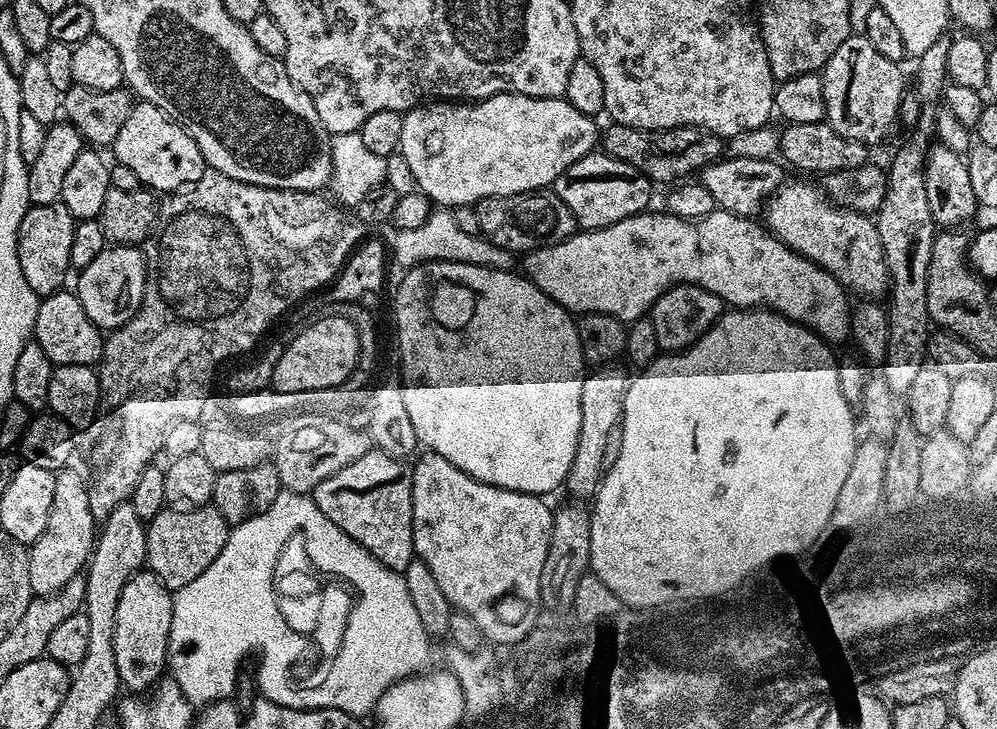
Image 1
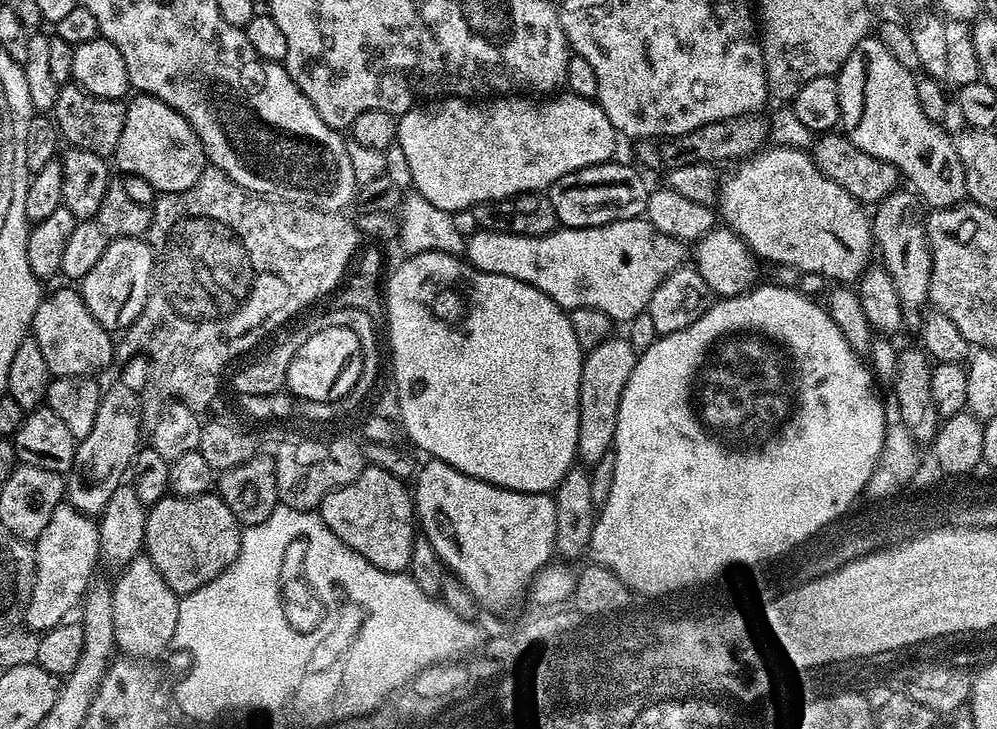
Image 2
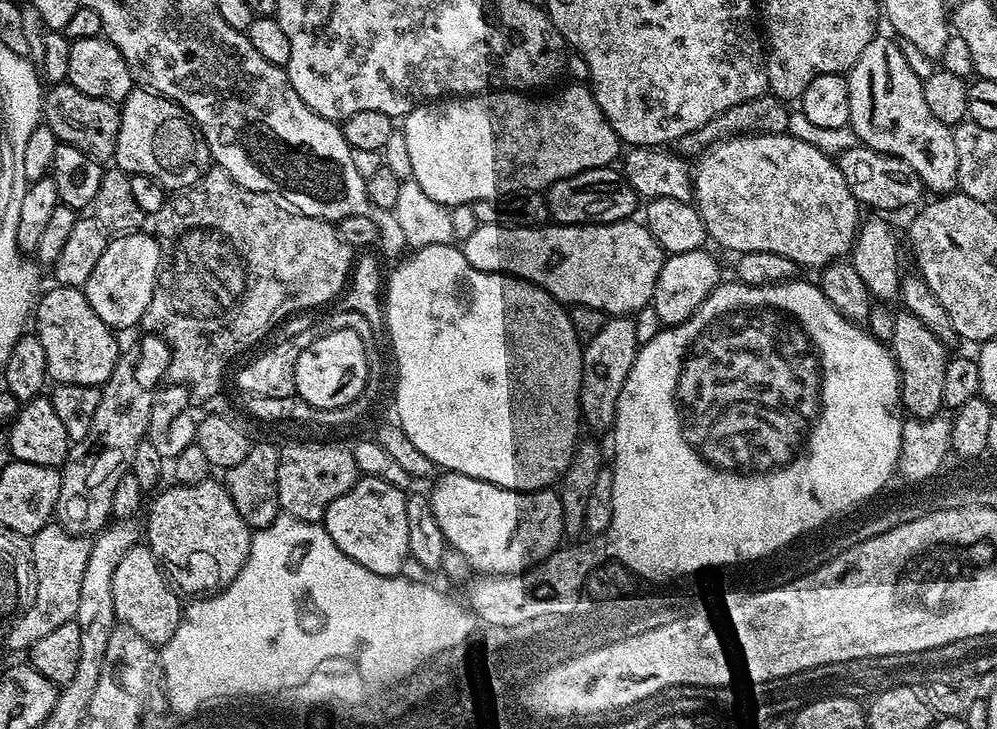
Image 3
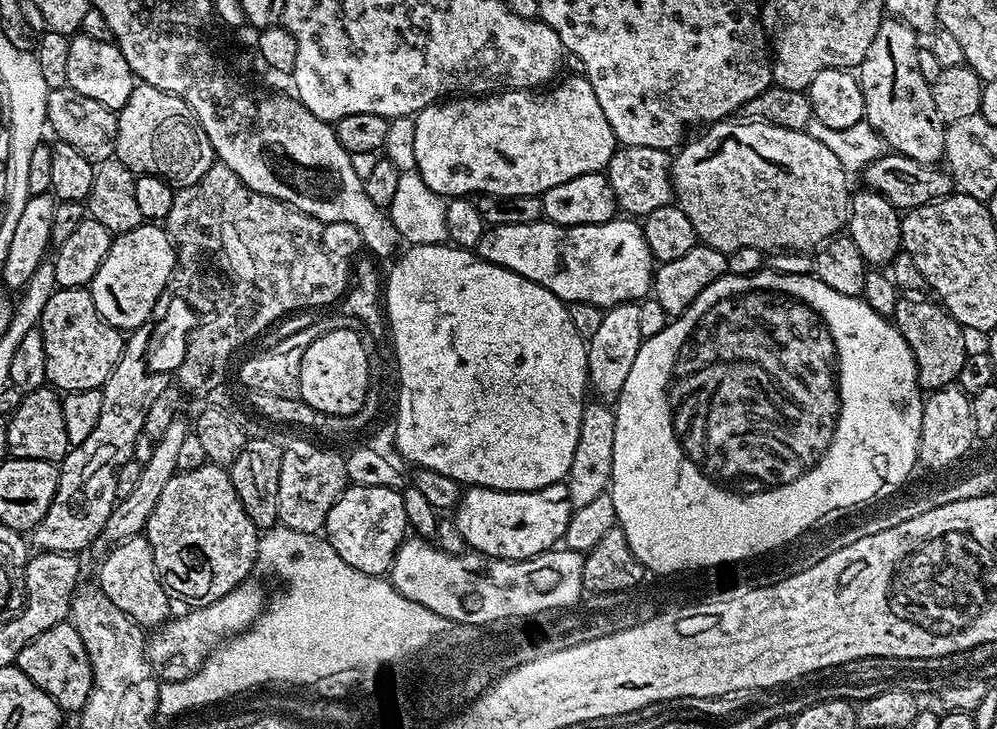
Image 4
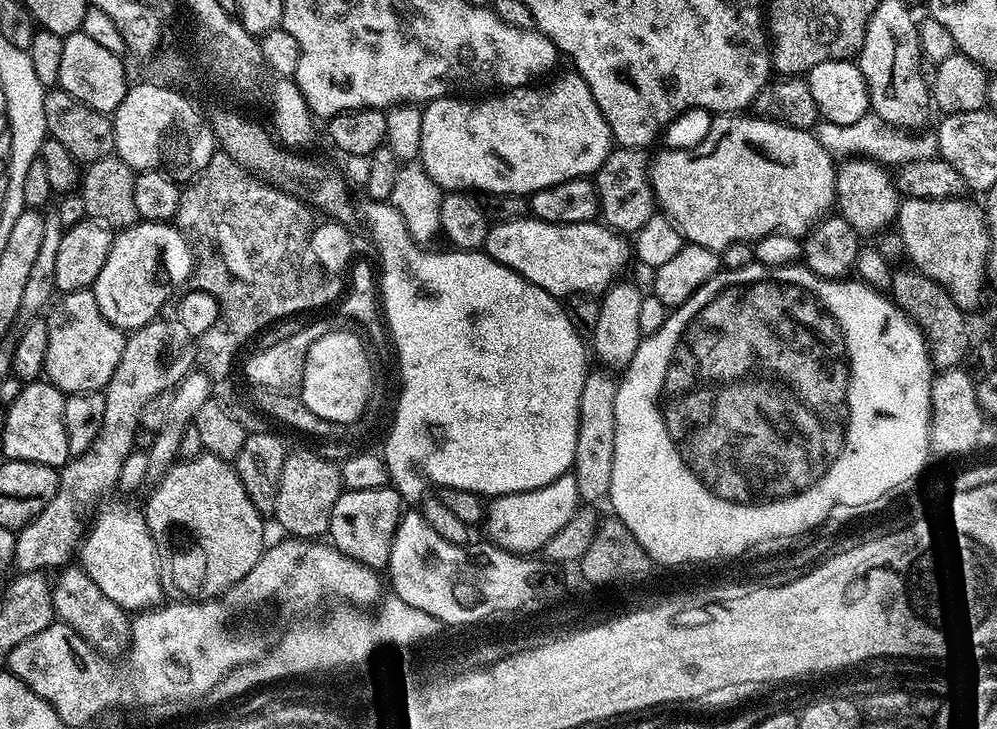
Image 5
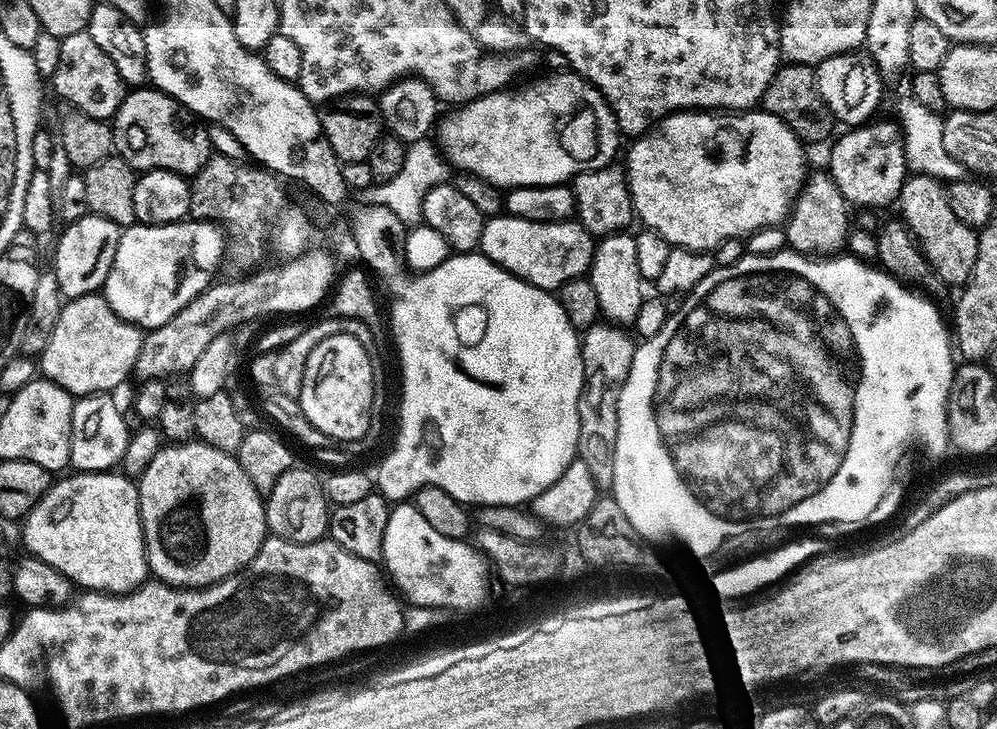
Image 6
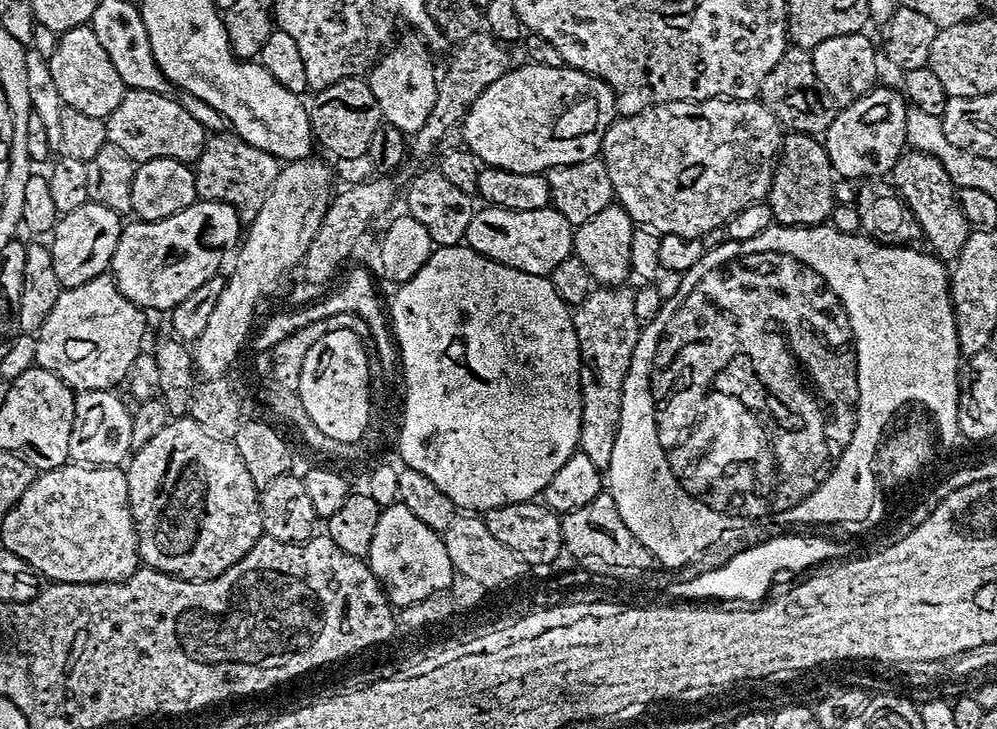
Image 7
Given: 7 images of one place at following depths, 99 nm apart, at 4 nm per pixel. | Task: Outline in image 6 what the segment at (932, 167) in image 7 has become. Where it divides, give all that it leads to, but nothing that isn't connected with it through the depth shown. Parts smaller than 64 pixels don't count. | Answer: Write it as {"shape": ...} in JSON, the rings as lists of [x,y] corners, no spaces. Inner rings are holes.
{"shape":[[[912,174],[907,177],[898,197],[900,204],[899,215],[908,226],[908,231],[916,237],[920,251],[930,262],[930,266],[944,279],[945,285],[967,285],[972,276],[974,262],[978,258],[978,242],[980,241],[977,229],[966,226],[950,210],[950,202],[945,185],[932,176]]]}

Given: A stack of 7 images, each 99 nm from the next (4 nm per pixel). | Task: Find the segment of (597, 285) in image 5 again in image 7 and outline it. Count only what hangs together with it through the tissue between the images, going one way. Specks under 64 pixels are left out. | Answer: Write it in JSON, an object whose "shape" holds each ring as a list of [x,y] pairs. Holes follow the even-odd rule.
{"shape":[[[484,206],[473,215],[467,247],[487,260],[505,264],[531,276],[551,277],[556,267],[565,264],[574,252],[574,226],[557,208],[548,207],[542,211],[515,212],[505,208]]]}

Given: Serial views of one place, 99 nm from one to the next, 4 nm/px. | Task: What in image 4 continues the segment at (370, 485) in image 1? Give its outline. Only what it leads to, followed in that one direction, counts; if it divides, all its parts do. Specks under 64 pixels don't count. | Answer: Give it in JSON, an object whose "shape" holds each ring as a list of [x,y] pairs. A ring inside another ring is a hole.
{"shape":[[[352,484],[344,489],[338,502],[330,506],[322,532],[341,565],[366,576],[380,578],[391,573],[396,551],[410,532],[403,506],[403,491],[386,486]]]}

